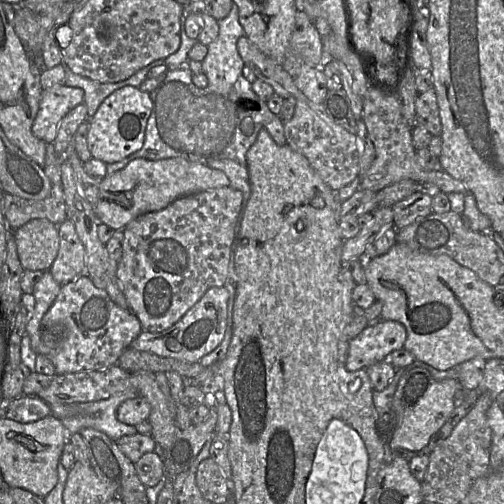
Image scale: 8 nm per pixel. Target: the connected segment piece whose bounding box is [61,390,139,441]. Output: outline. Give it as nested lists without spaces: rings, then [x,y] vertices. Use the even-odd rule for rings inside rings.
[[[126,390],[104,400],[71,403],[78,404],[82,412],[63,418],[61,421],[68,434],[79,433],[84,428],[93,428],[117,441],[124,435],[137,433],[135,426],[120,422],[116,416],[117,408],[121,403],[137,396],[139,396],[137,390]]]

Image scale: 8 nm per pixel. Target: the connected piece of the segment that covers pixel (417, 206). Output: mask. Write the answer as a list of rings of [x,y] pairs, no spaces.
[[[416,191],[407,198],[392,206],[394,228],[402,229],[420,217],[432,213],[432,198],[430,195]]]

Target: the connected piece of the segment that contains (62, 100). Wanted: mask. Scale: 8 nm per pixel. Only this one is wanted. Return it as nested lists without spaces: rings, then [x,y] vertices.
[[[65,84],[42,90],[39,111],[32,125],[33,134],[45,143],[53,143],[64,116],[84,101],[84,92]]]

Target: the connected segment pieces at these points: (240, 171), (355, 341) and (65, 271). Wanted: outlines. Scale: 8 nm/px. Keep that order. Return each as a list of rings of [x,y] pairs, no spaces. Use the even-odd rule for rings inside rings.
[[[233,2],[229,14],[217,20],[219,33],[207,46],[207,55],[201,62],[208,78],[206,88],[196,87],[188,67],[169,69],[161,83],[150,93],[152,111],[149,116],[143,146],[125,159],[107,164],[107,175],[125,168],[131,161],[144,158],[161,160],[180,157],[207,165],[226,174],[232,188],[243,195],[238,219],[242,221],[250,197],[247,152],[261,129],[266,129],[280,146],[286,145],[284,123],[272,113],[267,104],[252,90],[242,75],[244,62],[237,50],[237,41],[245,35],[239,22],[238,7]]]
[[[382,320],[370,324],[349,340],[346,369],[354,372],[386,360],[393,351],[404,348],[406,338],[406,328],[397,321]]]
[[[68,218],[59,225],[58,235],[59,250],[50,272],[55,281],[63,286],[85,274],[85,247]]]

